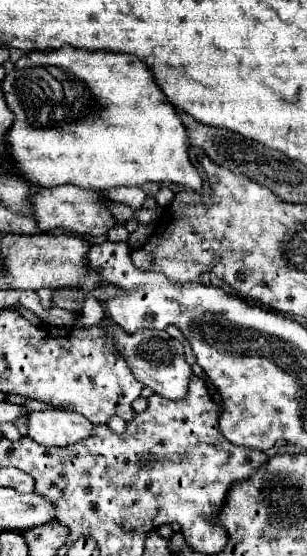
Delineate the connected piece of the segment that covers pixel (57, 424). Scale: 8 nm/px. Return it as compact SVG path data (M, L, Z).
M33 411L29 415L29 437L39 445L67 447L91 437L93 425L71 411Z

